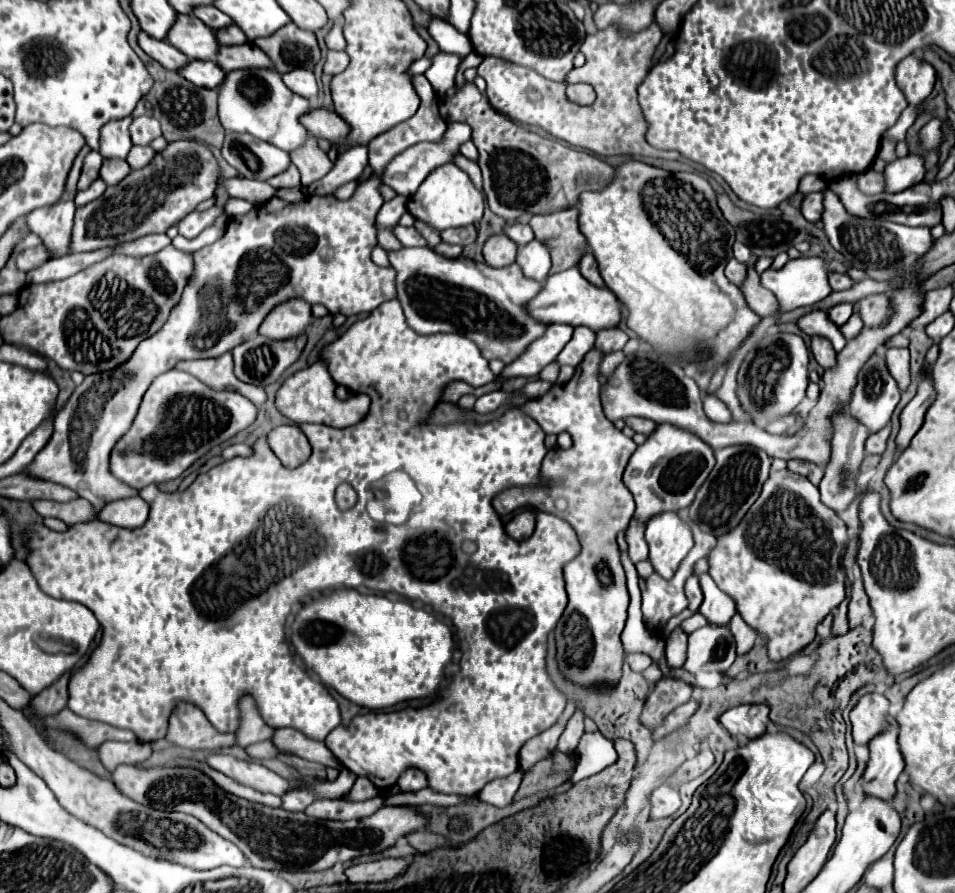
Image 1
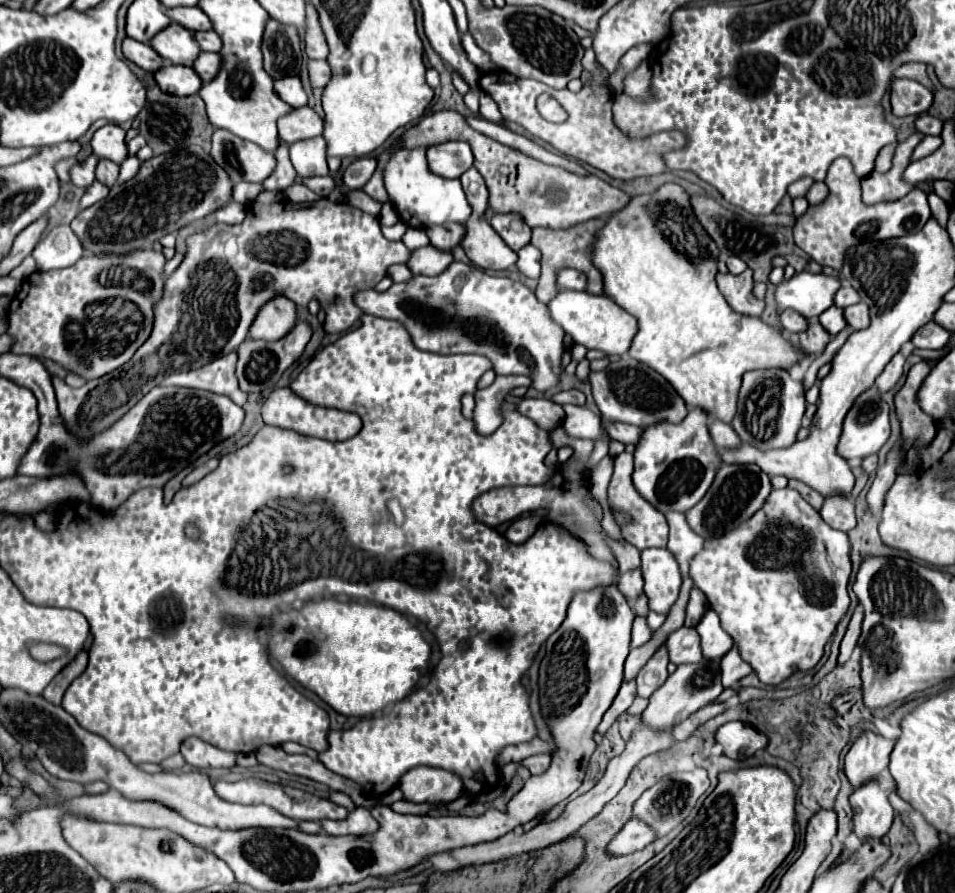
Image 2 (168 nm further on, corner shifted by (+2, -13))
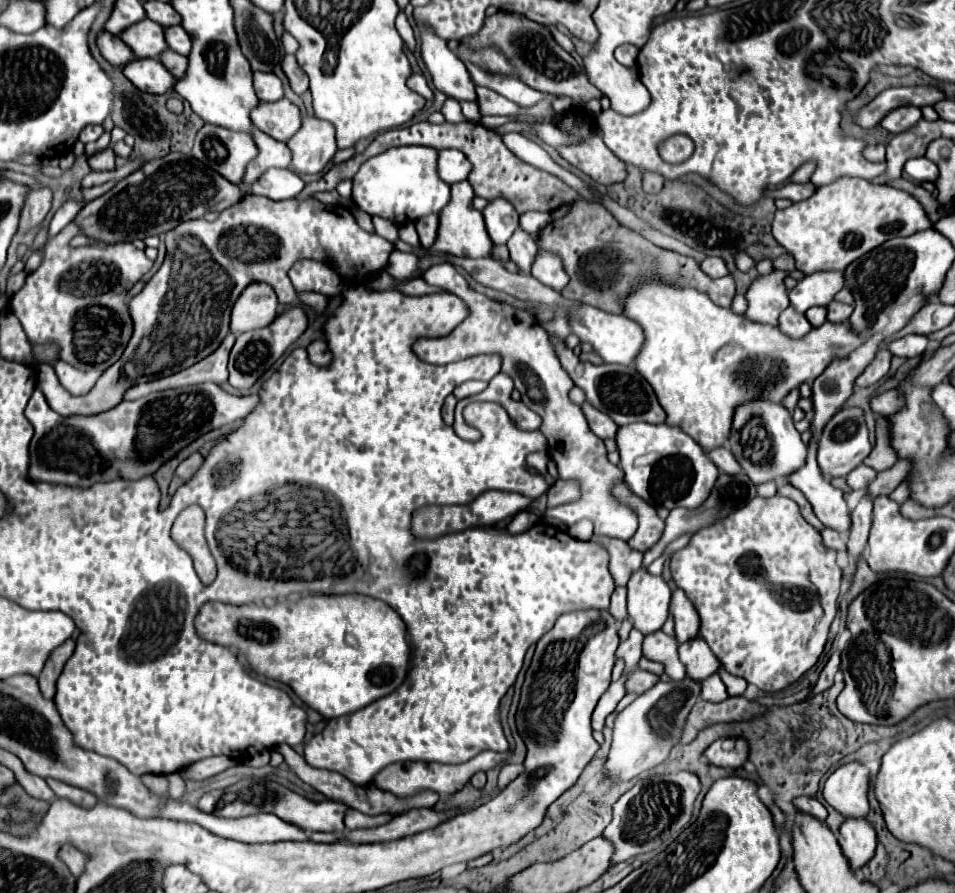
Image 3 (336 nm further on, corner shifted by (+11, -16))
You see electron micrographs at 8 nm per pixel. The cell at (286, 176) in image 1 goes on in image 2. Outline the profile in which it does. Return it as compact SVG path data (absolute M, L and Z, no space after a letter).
M282 141L282 145L278 145L274 157L276 157L276 169L262 185L266 187L266 191L284 191L296 179L296 171L290 163L290 157L288 157L288 143L286 141Z

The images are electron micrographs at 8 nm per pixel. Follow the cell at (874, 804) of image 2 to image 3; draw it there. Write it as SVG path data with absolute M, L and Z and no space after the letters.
M847 818L841 824L839 832L841 832L839 834L841 850L845 852L851 868L859 870L875 854L877 832L875 832L873 824L867 818Z

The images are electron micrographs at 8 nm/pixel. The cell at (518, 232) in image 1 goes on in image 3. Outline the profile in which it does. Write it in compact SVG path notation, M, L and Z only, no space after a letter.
M507 200L489 202L483 210L483 218L493 244L507 244L507 240L519 228L519 214Z

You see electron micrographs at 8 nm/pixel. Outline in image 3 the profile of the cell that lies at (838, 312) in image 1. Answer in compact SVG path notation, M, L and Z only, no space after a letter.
M811 308L809 312L805 312L805 316L811 322L811 326L815 326L815 328L819 328L821 324L827 322L827 310L825 308Z

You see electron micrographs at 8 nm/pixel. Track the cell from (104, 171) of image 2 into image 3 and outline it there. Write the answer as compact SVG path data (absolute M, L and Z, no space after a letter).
M105 150L105 152L97 152L89 158L89 166L95 172L103 172L103 170L115 170L115 154L113 150Z

